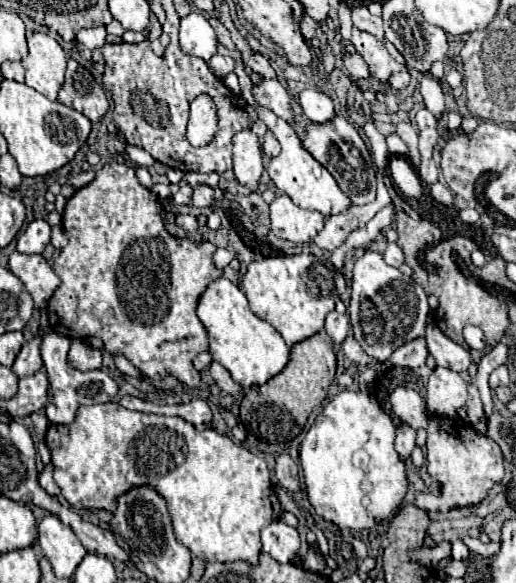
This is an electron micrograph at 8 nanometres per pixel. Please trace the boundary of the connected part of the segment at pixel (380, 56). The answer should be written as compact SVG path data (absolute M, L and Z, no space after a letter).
M353 29L353 37L351 37L351 43L355 45L357 53L363 55L365 63L369 65L369 71L371 71L371 77L381 81L381 83L387 83L389 77L397 71L403 69L403 65L399 65L385 49L383 41L379 41L377 37L365 33L365 31L359 31L359 29Z

